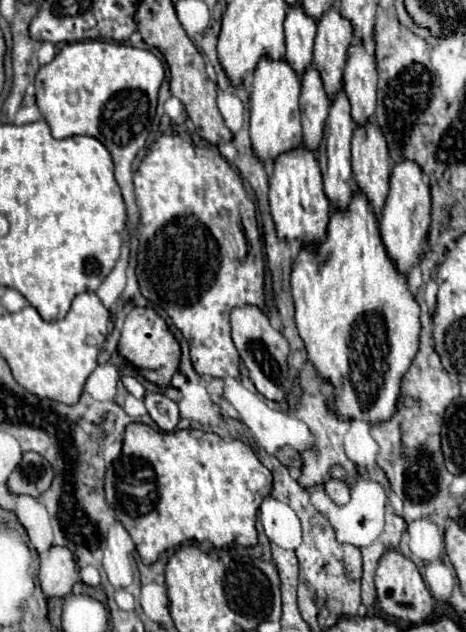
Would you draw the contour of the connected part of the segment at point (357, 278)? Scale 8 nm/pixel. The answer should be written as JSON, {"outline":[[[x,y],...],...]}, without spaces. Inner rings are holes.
{"outline":[[[355,190],[347,210],[331,212],[323,242],[311,250],[299,252],[291,272],[291,286],[295,300],[295,324],[303,338],[307,358],[317,376],[335,388],[335,398],[329,402],[329,410],[333,410],[341,420],[365,420],[369,424],[387,422],[397,412],[401,378],[417,354],[421,328],[419,304],[407,288],[407,278],[397,272],[381,242],[377,218],[363,192]]]}

